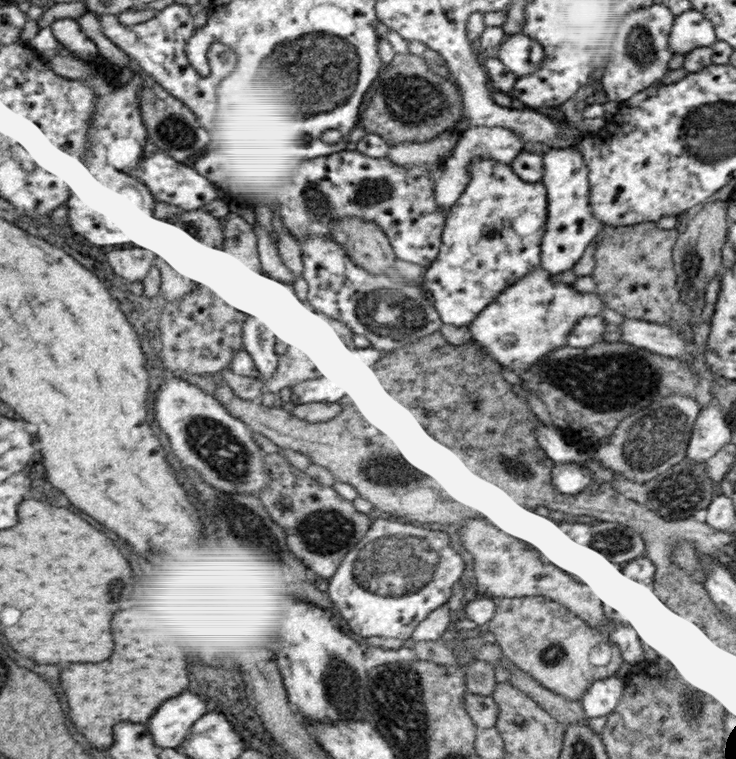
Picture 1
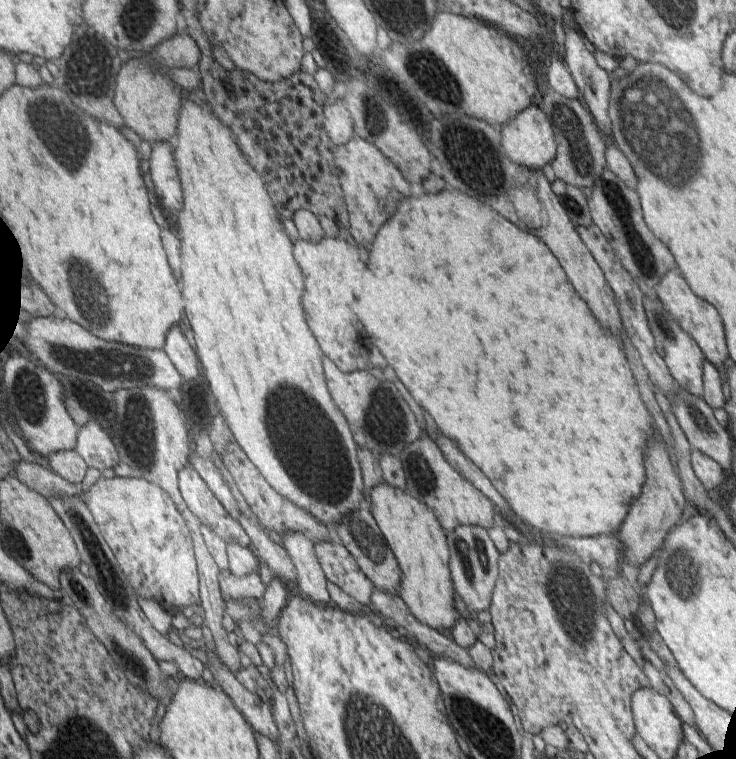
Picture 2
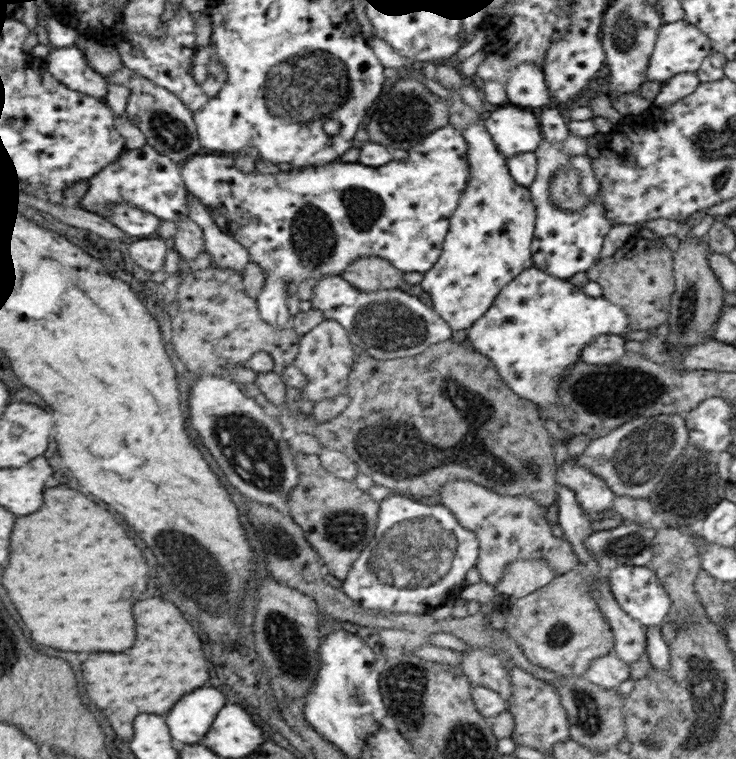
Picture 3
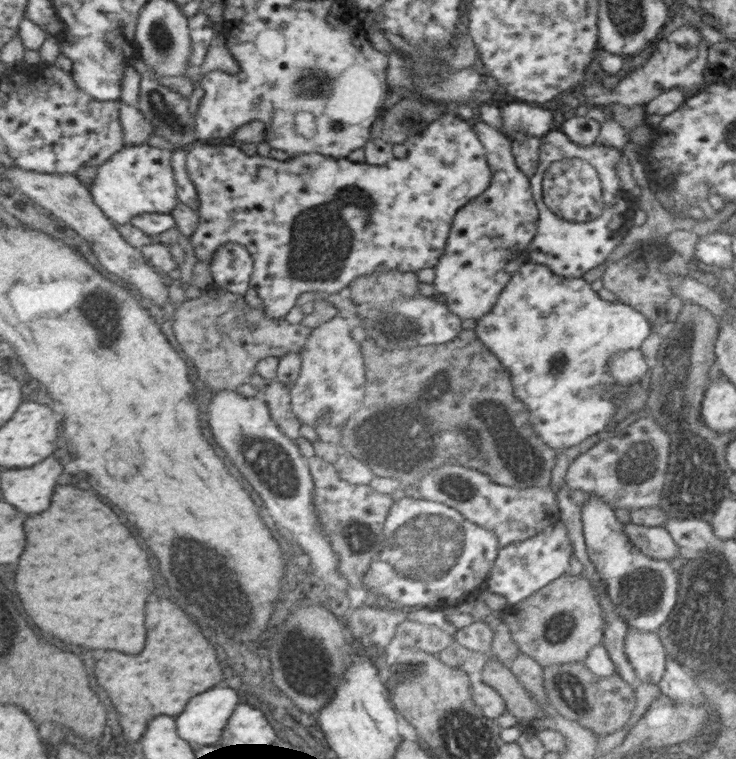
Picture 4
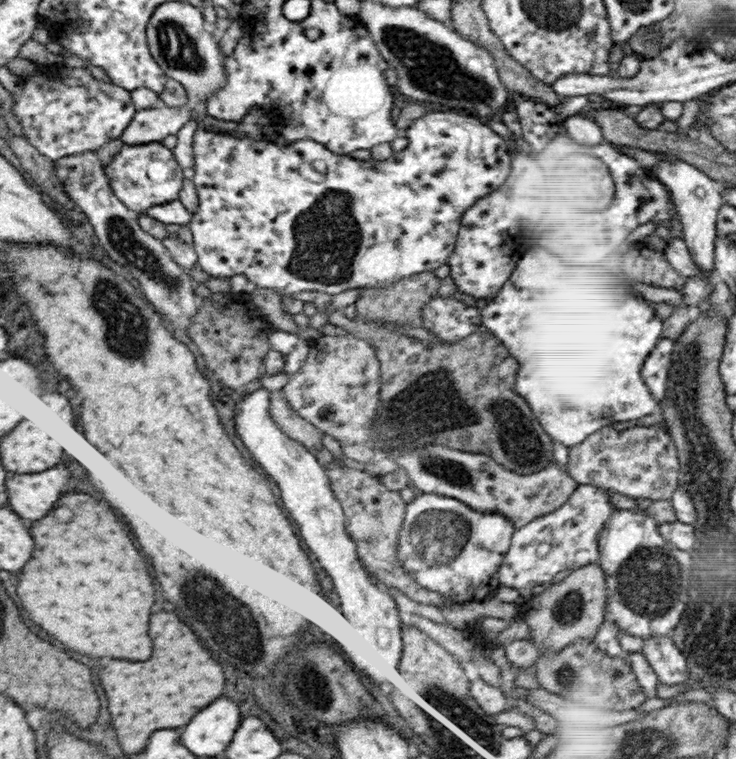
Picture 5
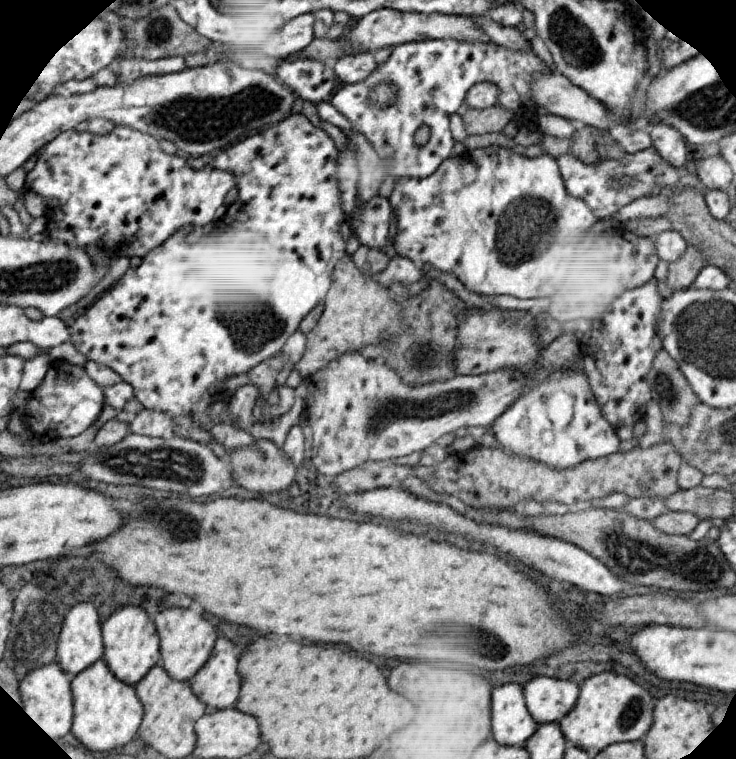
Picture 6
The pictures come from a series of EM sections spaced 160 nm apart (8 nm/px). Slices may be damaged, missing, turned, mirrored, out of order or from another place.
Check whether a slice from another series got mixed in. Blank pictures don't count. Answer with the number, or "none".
2

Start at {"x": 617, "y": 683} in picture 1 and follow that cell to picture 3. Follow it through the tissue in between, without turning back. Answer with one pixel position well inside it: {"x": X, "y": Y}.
{"x": 607, "y": 672}

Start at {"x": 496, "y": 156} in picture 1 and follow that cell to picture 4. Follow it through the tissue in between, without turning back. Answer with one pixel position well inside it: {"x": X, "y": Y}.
{"x": 519, "y": 116}

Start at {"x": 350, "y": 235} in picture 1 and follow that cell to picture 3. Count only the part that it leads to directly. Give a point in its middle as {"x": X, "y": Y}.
{"x": 370, "y": 273}

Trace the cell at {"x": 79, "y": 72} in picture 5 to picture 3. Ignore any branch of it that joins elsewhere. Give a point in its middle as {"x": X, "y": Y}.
{"x": 37, "y": 131}

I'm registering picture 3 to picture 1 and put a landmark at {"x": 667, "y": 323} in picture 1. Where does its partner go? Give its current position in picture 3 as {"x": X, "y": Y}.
{"x": 660, "y": 332}

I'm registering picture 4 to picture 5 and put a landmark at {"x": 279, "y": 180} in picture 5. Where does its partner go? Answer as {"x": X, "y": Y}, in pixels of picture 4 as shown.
{"x": 278, "y": 182}

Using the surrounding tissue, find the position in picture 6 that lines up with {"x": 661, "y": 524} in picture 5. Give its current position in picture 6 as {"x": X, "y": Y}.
{"x": 679, "y": 289}

